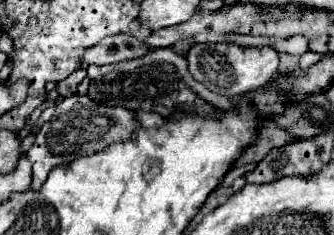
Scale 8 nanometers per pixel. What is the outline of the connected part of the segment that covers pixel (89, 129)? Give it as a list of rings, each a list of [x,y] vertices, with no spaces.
[[[72,94],[64,98],[56,106],[56,114],[52,116],[52,120],[48,120],[40,128],[34,146],[26,152],[26,158],[32,162],[32,188],[40,188],[48,172],[56,166],[70,164],[80,156],[90,156],[94,152],[100,152],[108,144],[130,140],[136,128],[138,122],[134,120],[132,110],[96,104],[88,96],[80,96],[80,94]]]

